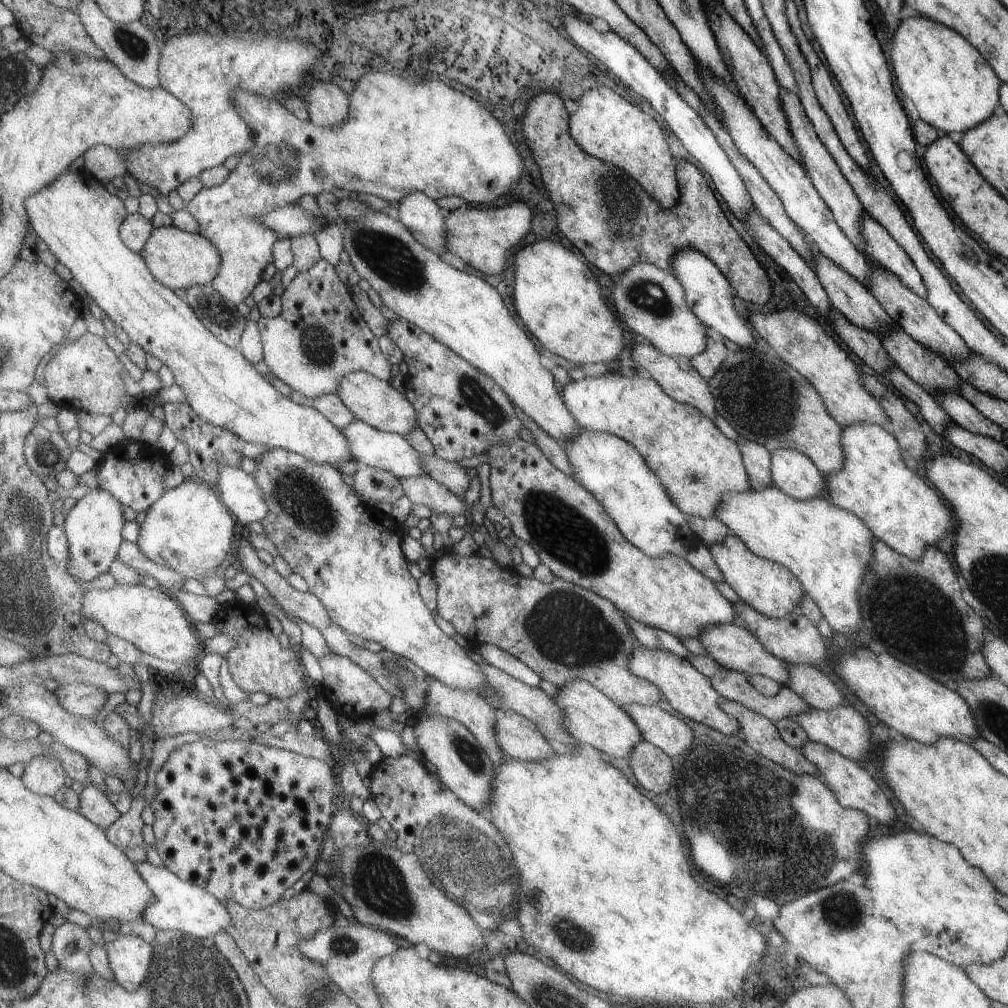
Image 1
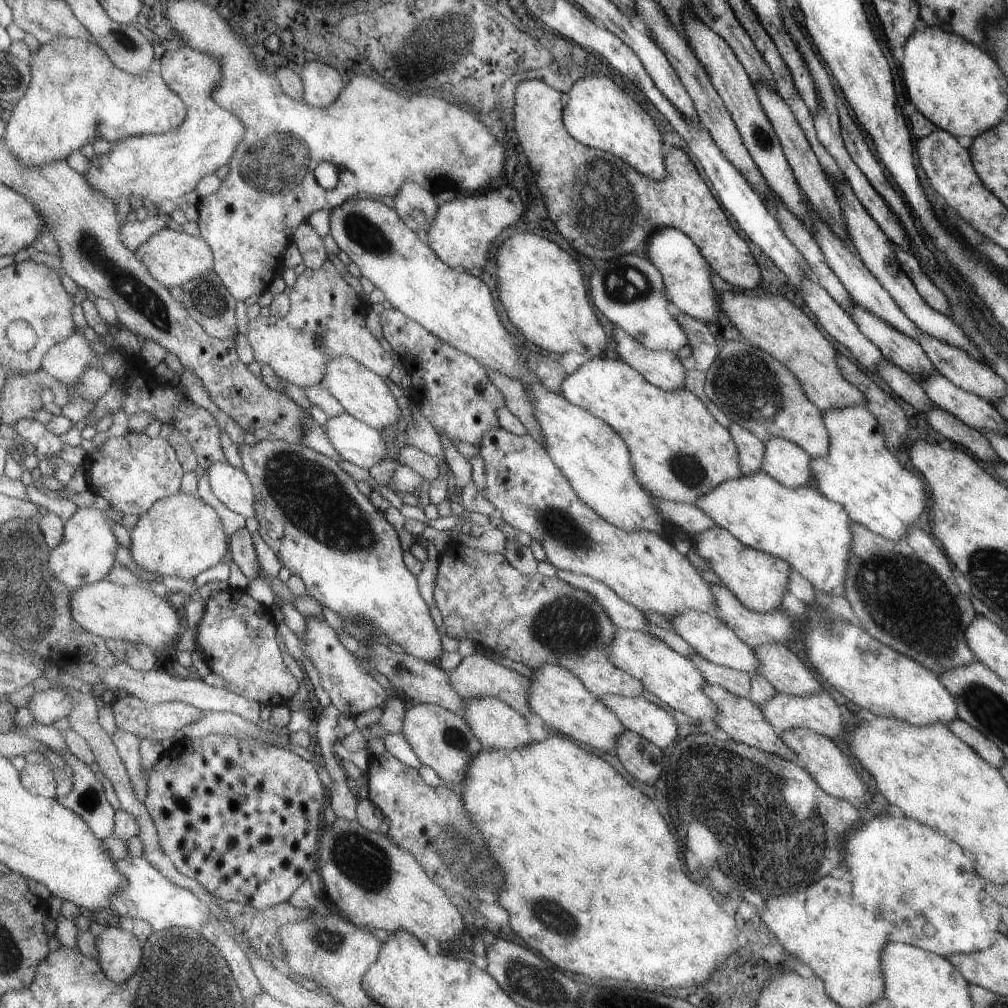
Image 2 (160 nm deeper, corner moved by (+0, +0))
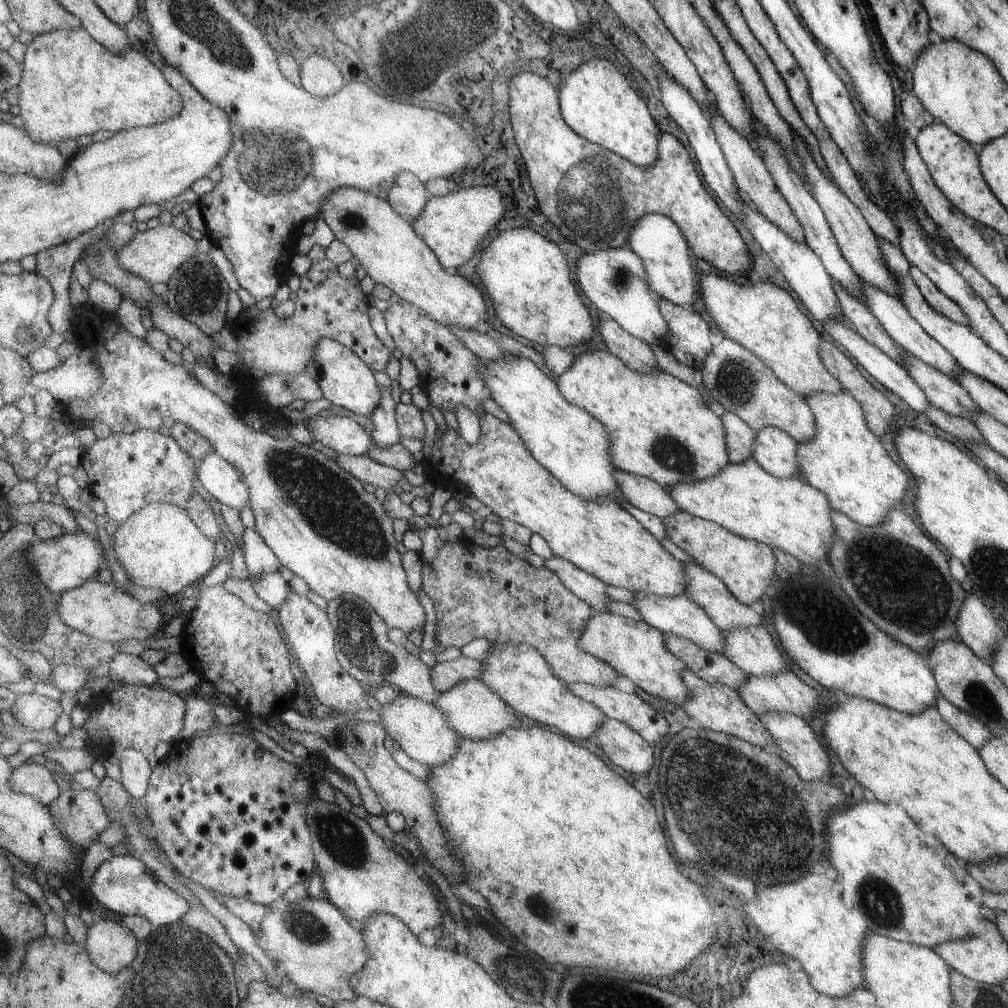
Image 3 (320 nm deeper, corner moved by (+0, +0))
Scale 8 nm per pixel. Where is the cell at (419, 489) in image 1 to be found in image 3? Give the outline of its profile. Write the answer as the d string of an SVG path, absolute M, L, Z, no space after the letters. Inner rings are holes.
M338 453L335 460L353 476L375 488L381 487L385 490L391 490L403 478L403 471L381 464L369 455L357 456Z

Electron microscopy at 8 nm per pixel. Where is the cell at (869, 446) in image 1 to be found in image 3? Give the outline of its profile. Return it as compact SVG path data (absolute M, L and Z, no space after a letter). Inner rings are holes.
M847 391L832 395L813 393L805 399L814 416L815 432L810 439L796 442L798 474L813 488L826 494L833 510L866 527L882 523L891 506L901 500L907 488L907 476L901 472L901 468L897 468L897 464L887 456L879 440L867 428L861 405Z

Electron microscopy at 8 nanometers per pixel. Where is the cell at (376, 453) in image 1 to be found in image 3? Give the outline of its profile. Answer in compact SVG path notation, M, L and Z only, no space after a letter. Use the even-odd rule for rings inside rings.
M314 416L308 427L316 440L332 448L337 454L368 455L373 447L371 434L367 434L367 430L349 416Z

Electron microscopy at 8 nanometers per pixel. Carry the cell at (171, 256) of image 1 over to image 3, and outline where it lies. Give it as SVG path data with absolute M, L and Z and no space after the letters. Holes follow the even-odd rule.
M159 224L153 229L137 231L129 244L118 250L119 264L134 275L143 277L147 282L167 284L174 272L182 267L186 260L193 259L198 252L198 241L177 228L174 224Z

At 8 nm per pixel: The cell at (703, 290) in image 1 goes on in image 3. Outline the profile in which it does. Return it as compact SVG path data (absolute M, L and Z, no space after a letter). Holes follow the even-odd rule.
M655 213L642 216L635 223L634 230L631 231L625 245L642 258L642 264L647 272L647 285L655 294L671 304L691 308L691 304L695 302L693 294L697 290L695 272L689 264L691 248L683 237L682 230L673 221Z

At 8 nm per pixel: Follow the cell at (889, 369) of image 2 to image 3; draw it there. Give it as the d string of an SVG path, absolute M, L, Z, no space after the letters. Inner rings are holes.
M928 404L925 415L932 424L938 426L943 432L948 432L951 436L955 436L959 441L973 444L984 442L983 435L980 434L978 428L972 422L966 421L961 417L949 416L931 404Z

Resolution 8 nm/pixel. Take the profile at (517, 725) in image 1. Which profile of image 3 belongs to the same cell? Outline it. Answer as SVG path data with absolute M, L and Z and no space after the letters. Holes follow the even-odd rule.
M479 679L460 680L433 704L446 714L446 718L450 721L450 727L456 729L461 738L465 739L485 740L491 734L511 726L511 720L513 720L513 714L505 712L505 702L502 698L487 688L487 685Z

